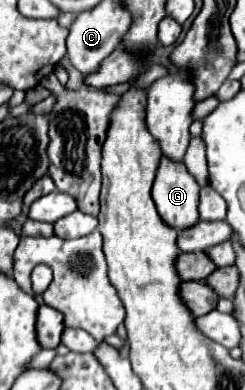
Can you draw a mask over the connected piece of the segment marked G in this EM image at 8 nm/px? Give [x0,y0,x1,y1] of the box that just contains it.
[152,156,200,230]

